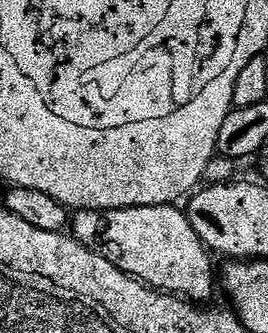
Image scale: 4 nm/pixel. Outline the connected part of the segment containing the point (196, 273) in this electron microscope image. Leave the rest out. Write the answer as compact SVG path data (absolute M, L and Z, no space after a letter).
M139 206L106 212L78 211L71 220L71 235L84 248L107 258L135 280L194 302L209 302L213 296L213 260L208 248L195 234L188 215L180 207Z

